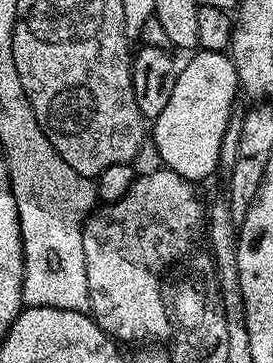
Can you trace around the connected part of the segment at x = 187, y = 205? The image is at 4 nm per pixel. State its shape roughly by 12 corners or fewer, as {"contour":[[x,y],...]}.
{"contour":[[139,173],[82,225],[88,313],[122,344],[171,333],[154,269],[204,226],[195,183]]}

